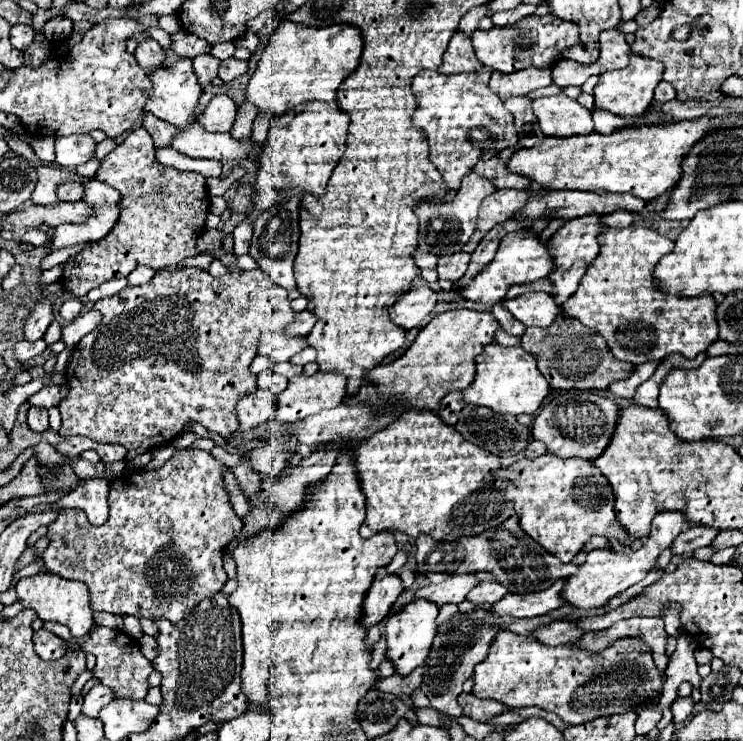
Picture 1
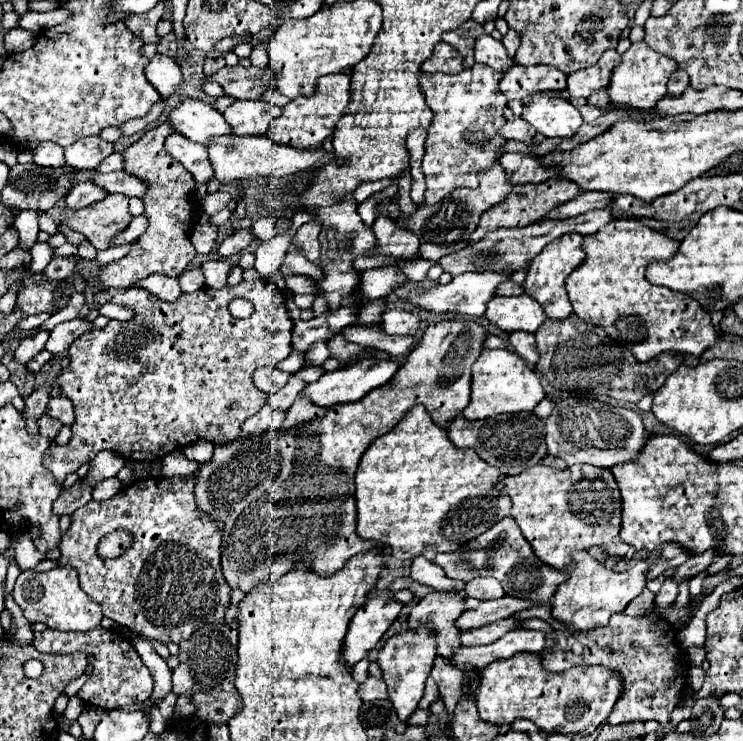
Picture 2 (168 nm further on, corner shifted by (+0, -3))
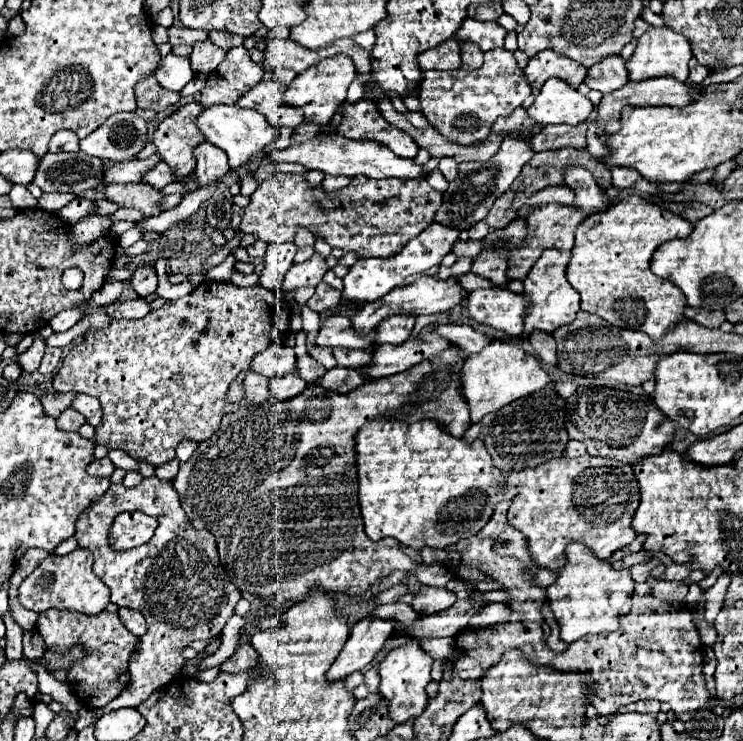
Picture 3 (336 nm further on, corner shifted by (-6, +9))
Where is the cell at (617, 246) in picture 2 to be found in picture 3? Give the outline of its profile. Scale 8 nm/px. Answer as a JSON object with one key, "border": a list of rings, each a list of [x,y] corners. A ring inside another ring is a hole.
{"border":[[[628,194],[606,212],[586,218],[576,228],[576,244],[568,262],[568,282],[582,296],[582,310],[598,314],[618,328],[646,332],[658,340],[682,320],[686,298],[682,290],[650,270],[650,254],[666,240],[686,238],[694,224],[654,202]]]}

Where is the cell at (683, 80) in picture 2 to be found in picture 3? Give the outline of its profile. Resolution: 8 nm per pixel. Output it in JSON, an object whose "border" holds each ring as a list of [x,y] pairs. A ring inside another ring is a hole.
{"border":[[[690,60],[690,80],[700,84],[708,76],[708,72],[710,72],[710,68],[698,64],[698,60]]]}

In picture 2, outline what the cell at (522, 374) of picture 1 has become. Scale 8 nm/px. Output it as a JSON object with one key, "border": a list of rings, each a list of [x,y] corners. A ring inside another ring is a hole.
{"border":[[[484,348],[478,360],[472,364],[472,396],[462,414],[468,420],[482,420],[498,414],[530,412],[540,400],[544,400],[544,396],[546,394],[538,374],[530,370],[516,352]]]}

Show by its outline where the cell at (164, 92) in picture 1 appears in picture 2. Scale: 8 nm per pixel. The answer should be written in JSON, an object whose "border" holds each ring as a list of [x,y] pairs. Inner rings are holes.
{"border":[[[184,96],[176,104],[176,108],[168,114],[168,122],[176,132],[200,144],[208,144],[212,136],[230,134],[224,116],[216,112],[212,104],[206,104],[200,98],[192,98],[192,96]]]}

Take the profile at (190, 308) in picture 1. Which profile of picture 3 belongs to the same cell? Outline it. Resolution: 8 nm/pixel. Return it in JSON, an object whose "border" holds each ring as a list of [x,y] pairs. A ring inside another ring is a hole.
{"border":[[[202,282],[192,294],[180,298],[180,300],[174,300],[174,302],[166,302],[162,308],[158,310],[152,310],[148,312],[144,318],[140,320],[114,320],[108,328],[104,330],[98,330],[98,332],[88,332],[84,334],[84,342],[74,346],[70,350],[70,354],[62,360],[62,366],[60,370],[56,372],[54,380],[52,380],[52,386],[56,392],[82,392],[82,394],[90,394],[90,396],[96,396],[104,408],[104,418],[102,418],[102,424],[96,428],[96,444],[106,444],[110,450],[114,448],[120,448],[124,450],[126,454],[130,454],[132,458],[136,460],[142,460],[142,462],[148,462],[152,464],[154,468],[174,460],[174,450],[180,442],[184,440],[194,440],[194,442],[202,442],[202,440],[208,440],[218,428],[220,428],[220,420],[224,414],[228,412],[236,412],[240,406],[248,406],[248,404],[260,404],[264,402],[268,396],[270,396],[270,380],[266,376],[256,376],[252,372],[246,374],[242,386],[244,386],[244,398],[238,402],[238,404],[230,404],[226,402],[226,394],[228,394],[228,384],[236,380],[236,376],[244,370],[248,370],[250,366],[250,360],[262,352],[270,340],[286,340],[284,332],[288,332],[288,324],[290,324],[290,304],[286,304],[282,292],[274,292],[270,288],[264,288],[264,286],[252,286],[252,288],[238,288],[230,282]]]}

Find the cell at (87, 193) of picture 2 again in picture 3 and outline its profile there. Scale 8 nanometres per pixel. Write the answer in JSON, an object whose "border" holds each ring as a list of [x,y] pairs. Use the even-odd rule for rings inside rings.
{"border":[[[152,154],[150,158],[144,158],[144,160],[128,160],[128,162],[112,164],[104,168],[104,184],[138,182],[148,172],[148,168],[152,168],[158,162],[162,162],[162,158],[158,154]]]}

